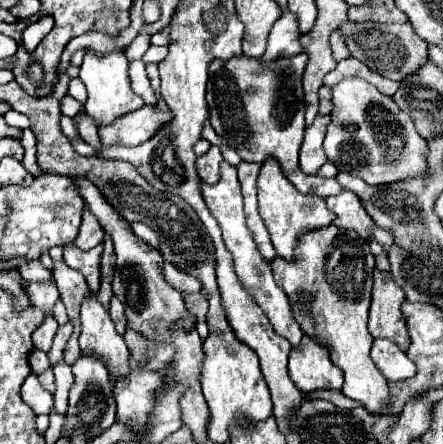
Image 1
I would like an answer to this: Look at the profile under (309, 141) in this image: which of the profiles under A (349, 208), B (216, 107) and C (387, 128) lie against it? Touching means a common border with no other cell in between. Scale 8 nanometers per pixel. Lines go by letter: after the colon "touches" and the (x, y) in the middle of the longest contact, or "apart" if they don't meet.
A: apart
B: touches (300, 147)
C: touches (324, 137)

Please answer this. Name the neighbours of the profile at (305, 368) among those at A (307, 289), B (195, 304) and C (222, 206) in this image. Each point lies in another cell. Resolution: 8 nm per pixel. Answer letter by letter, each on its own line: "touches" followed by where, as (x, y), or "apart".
A: touches (329, 356)
B: apart
C: touches (299, 343)

